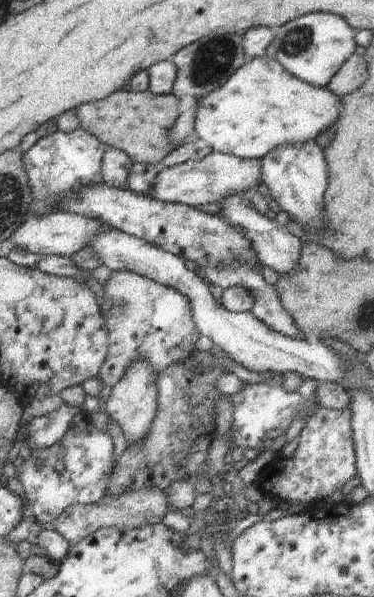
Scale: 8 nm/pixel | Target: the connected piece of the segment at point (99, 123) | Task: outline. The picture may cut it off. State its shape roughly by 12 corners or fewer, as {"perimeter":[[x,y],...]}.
{"perimeter":[[115,91],[75,107],[80,128],[133,162],[176,149],[175,95]]}

